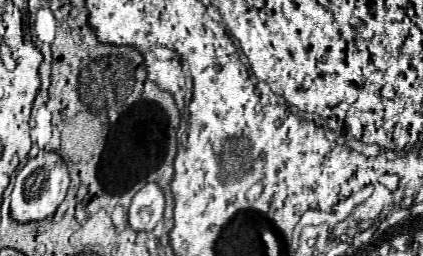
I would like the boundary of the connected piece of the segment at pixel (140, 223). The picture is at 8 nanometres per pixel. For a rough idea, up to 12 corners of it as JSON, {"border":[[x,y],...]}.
{"border":[[145,184],[131,200],[129,226],[149,232],[163,218],[165,198]]}

